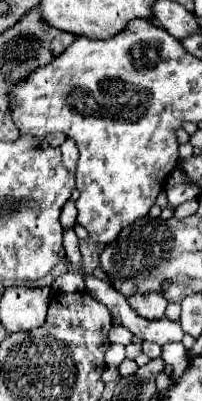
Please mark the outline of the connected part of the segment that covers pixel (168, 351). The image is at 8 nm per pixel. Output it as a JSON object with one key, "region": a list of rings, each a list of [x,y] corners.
{"region":[[[168,343],[168,345],[162,347],[162,355],[160,357],[164,359],[166,365],[172,365],[174,367],[172,369],[172,385],[174,385],[176,383],[176,377],[180,377],[180,373],[184,373],[182,367],[186,365],[186,361],[184,361],[186,349],[184,349],[182,343]]]}

